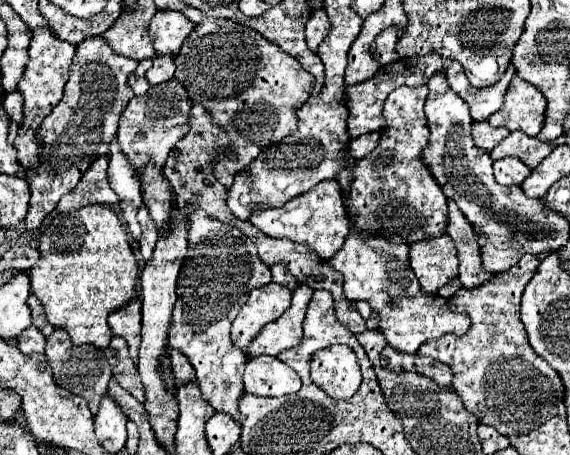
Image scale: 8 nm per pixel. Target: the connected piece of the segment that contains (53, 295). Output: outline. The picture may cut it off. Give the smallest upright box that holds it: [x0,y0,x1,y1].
[29,204,137,348]

